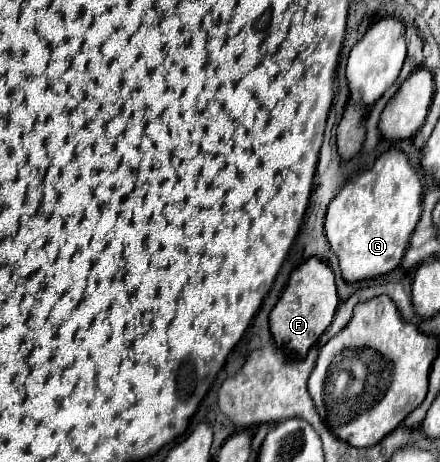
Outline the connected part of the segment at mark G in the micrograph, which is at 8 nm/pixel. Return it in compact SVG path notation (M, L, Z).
M393 148L381 154L371 170L363 170L357 178L347 182L339 190L339 194L333 198L325 218L325 234L331 244L331 250L335 252L339 260L345 282L359 282L359 280L383 276L399 266L407 250L409 238L421 216L421 198L423 198L421 178L423 178L423 172L411 168L407 156Z

